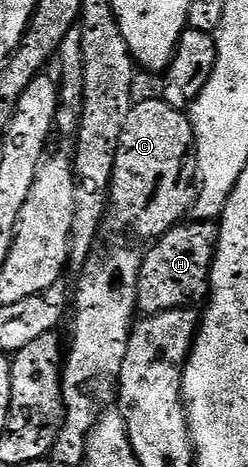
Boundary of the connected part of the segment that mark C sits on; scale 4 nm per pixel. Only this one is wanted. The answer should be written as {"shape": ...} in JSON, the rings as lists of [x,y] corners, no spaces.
{"shape":[[[160,96],[135,101],[128,112],[116,164],[110,181],[108,218],[118,226],[130,226],[138,238],[157,240],[195,209],[200,171],[189,113],[169,106]]]}

